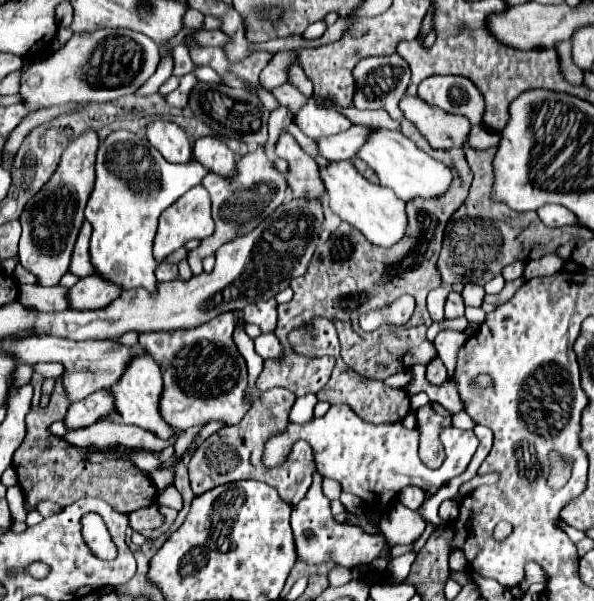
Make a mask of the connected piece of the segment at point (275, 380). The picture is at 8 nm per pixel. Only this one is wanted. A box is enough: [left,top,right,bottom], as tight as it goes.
[256,348,320,396]

